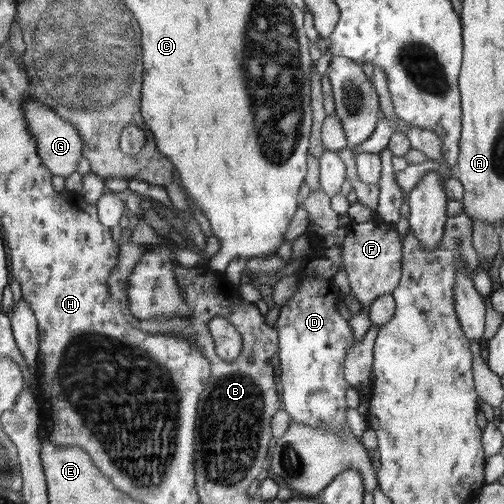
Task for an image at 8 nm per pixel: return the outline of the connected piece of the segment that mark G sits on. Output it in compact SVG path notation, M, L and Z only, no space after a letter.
M35 99L27 100L23 104L24 114L28 121L28 129L37 139L39 145L40 157L44 160L45 166L51 170L54 175L62 176L65 179L77 172L77 164L83 158L83 143L82 136L79 134L75 125L57 114L47 105L39 104Z

